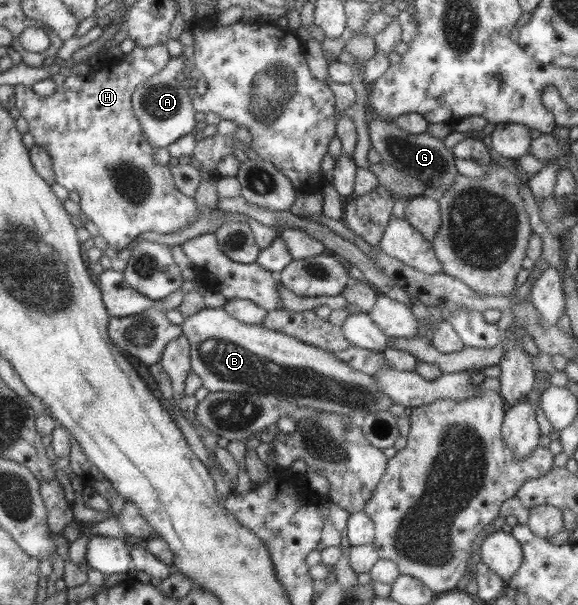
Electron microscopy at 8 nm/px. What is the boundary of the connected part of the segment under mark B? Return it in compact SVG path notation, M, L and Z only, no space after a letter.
M222 308L200 309L194 315L183 318L180 327L181 333L189 341L191 371L200 377L201 386L204 386L209 392L226 391L273 395L294 405L303 405L322 412L344 415L357 425L367 413L388 411L388 407L393 404L393 399L390 399L376 387L372 376L356 371L331 352L259 325L242 323Z

